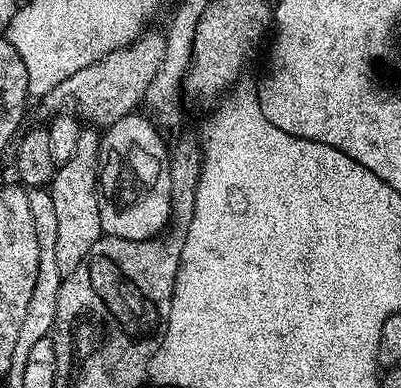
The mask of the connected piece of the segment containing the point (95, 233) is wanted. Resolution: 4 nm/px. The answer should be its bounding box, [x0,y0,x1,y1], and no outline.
[49,128,104,276]

